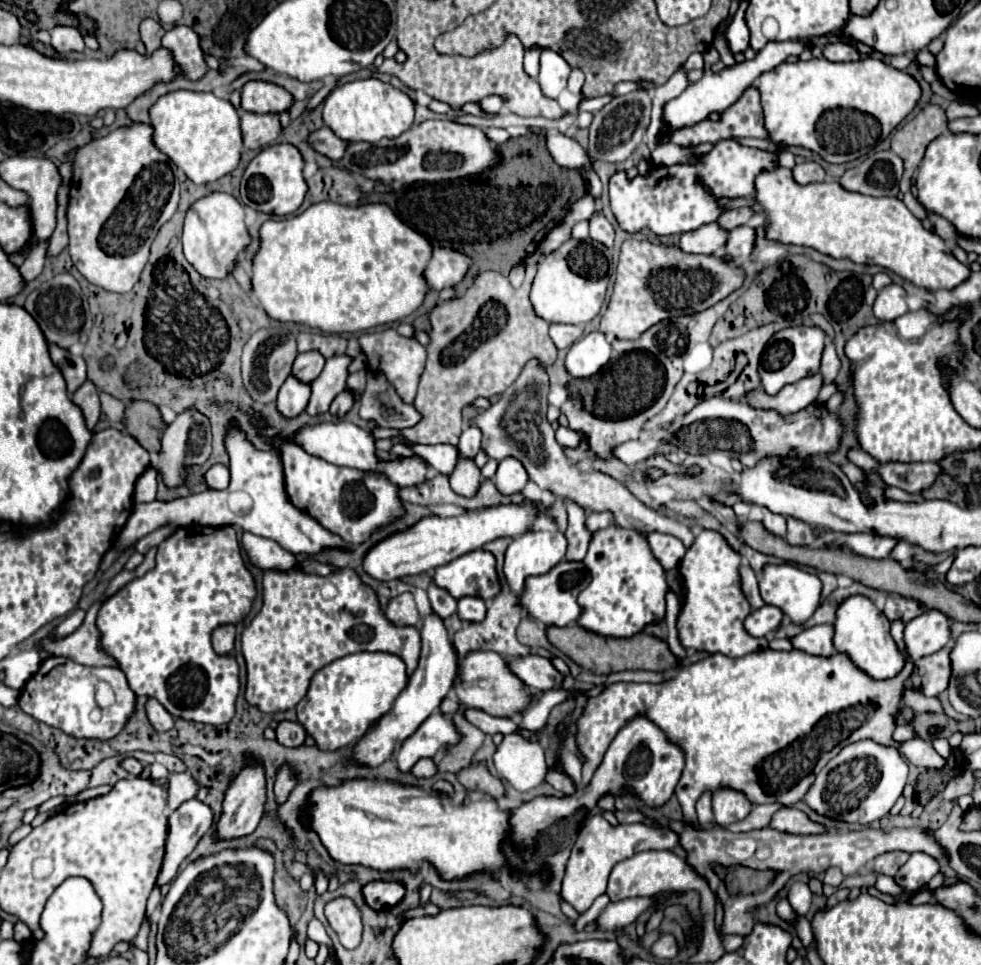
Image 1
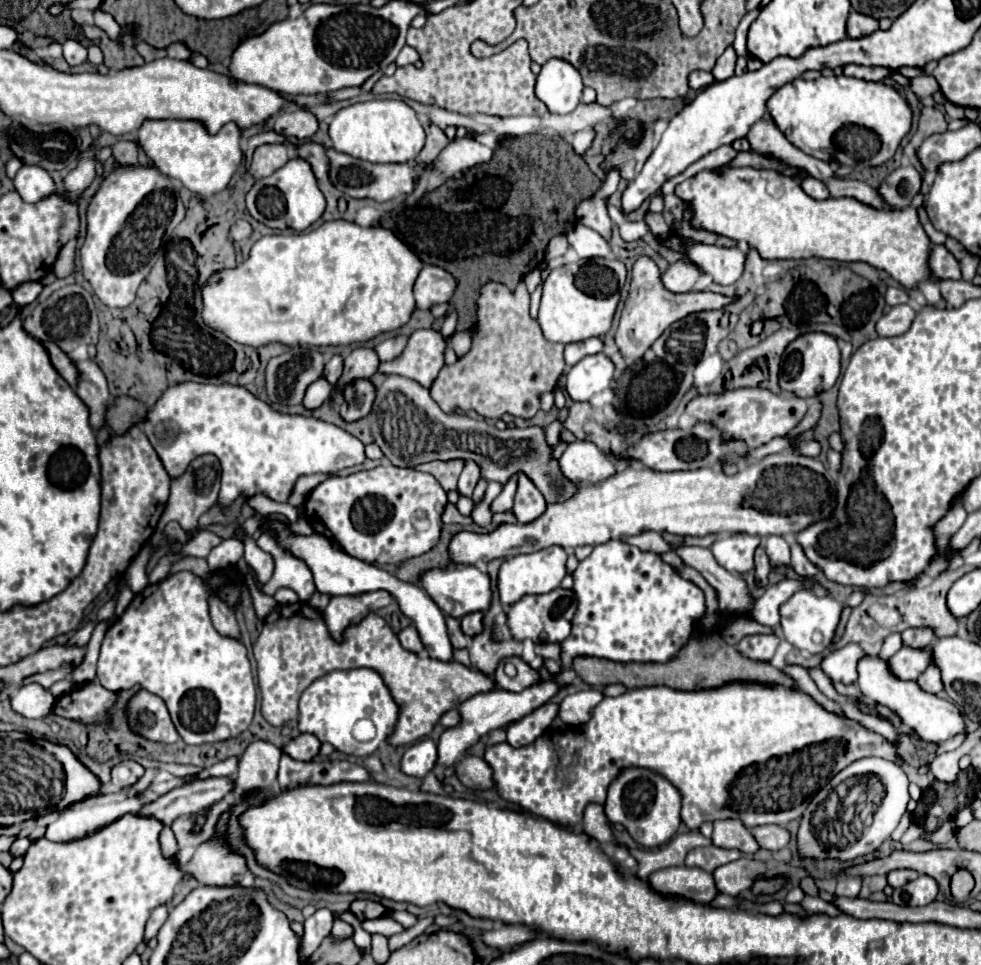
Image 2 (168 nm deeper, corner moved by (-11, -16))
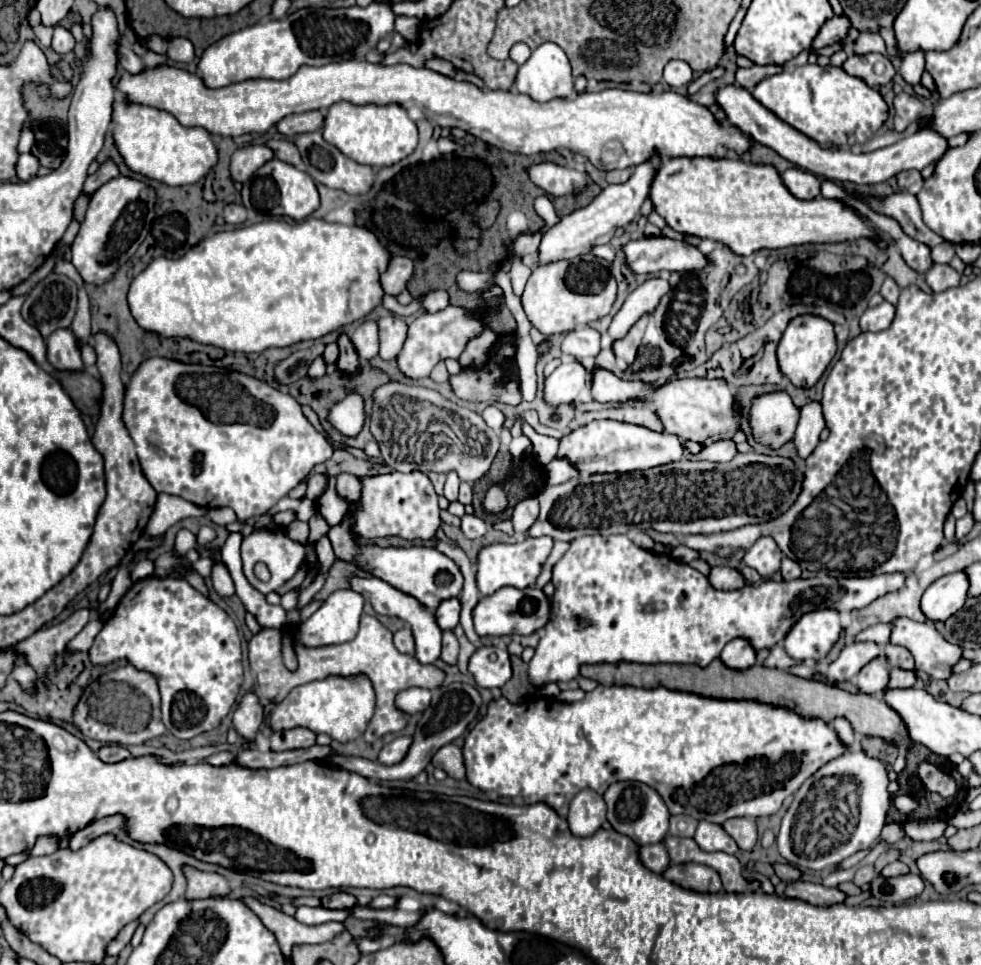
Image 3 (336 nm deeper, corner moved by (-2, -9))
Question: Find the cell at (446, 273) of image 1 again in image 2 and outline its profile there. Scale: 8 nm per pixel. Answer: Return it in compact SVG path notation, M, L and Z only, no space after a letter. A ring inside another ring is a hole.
M422 266L420 276L414 284L414 300L418 310L428 310L430 304L448 302L454 294L456 280L444 268L438 266Z

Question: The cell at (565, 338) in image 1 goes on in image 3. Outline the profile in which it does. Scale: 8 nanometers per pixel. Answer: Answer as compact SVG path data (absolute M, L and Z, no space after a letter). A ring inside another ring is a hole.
M579 327L565 335L561 343L561 351L565 355L589 361L599 353L599 333L591 327Z

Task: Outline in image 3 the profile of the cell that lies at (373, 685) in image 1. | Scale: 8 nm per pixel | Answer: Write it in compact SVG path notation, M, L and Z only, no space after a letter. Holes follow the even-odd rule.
M329 675L319 681L311 681L291 689L291 693L273 709L271 727L273 731L307 727L313 733L325 733L339 743L355 741L367 729L375 711L375 691L367 675L339 677Z

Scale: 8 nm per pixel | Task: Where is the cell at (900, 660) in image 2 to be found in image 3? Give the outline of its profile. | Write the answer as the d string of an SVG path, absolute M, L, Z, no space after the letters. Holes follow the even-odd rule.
M885 655L871 659L857 675L857 685L861 693L879 693L889 683L889 661Z

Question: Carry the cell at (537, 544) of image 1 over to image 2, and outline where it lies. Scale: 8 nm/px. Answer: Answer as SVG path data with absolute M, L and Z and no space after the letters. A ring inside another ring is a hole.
M550 546L532 554L520 554L506 558L498 570L498 594L502 606L510 606L526 594L546 594L560 586L566 576L566 552L560 546Z

